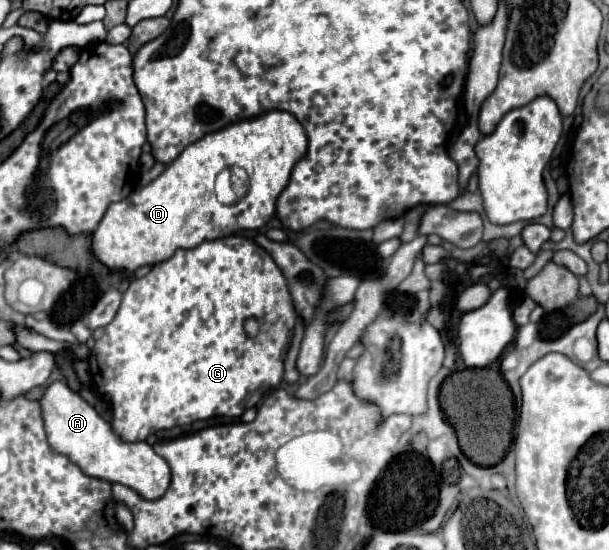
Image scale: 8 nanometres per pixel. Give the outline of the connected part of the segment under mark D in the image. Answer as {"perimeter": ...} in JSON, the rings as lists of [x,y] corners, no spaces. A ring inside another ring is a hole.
{"perimeter":[[[280,110],[266,112],[264,116],[256,116],[252,120],[240,120],[222,130],[210,132],[208,136],[184,148],[184,152],[174,162],[170,162],[156,180],[146,184],[144,188],[134,190],[128,198],[110,204],[102,222],[92,232],[92,250],[96,258],[102,264],[106,264],[110,270],[134,272],[140,266],[168,260],[178,248],[196,248],[204,240],[232,236],[240,230],[258,230],[264,224],[268,224],[268,220],[274,216],[276,198],[286,188],[292,174],[292,166],[306,156],[306,150],[308,150],[308,136],[302,124],[290,112],[280,112]],[[230,166],[233,166],[231,167],[232,182],[236,184],[236,204],[222,204],[216,198],[214,182],[216,176]],[[247,176],[250,180],[248,192],[246,192],[247,187],[243,188],[241,183],[242,181],[246,183]]]}

